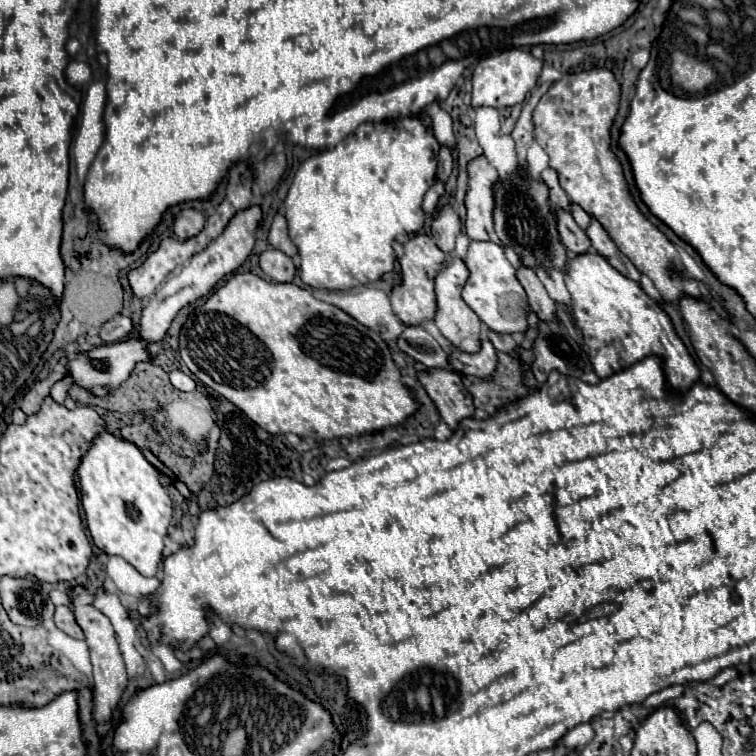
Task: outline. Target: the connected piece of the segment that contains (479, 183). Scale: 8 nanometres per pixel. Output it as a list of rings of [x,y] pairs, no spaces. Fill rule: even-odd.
[[[482,154],[474,160],[470,160],[468,164],[468,192],[466,192],[466,234],[470,240],[490,240],[490,230],[494,226],[494,218],[492,218],[492,212],[494,212],[494,190],[492,186],[498,182],[498,172],[496,168],[488,162],[488,158]]]

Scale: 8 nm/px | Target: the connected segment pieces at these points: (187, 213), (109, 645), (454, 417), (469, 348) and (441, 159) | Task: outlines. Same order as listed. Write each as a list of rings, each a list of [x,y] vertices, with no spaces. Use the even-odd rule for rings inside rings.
[[[182,208],[180,214],[174,218],[174,234],[184,240],[196,236],[204,228],[204,214],[196,208]]]
[[[74,586],[68,590],[68,594],[72,598],[72,610],[74,610],[74,616],[78,620],[78,626],[84,630],[86,644],[90,648],[92,666],[94,666],[94,702],[96,702],[94,718],[98,724],[98,732],[104,734],[110,728],[108,720],[112,716],[112,710],[116,708],[116,704],[118,704],[118,700],[120,700],[120,696],[128,684],[126,666],[124,666],[122,652],[120,652],[118,642],[116,642],[116,632],[110,624],[110,618],[94,606],[94,600],[96,600],[94,590],[86,588],[86,586]]]
[[[432,368],[426,372],[418,372],[418,380],[452,430],[458,426],[460,420],[474,414],[472,396],[462,386],[458,372],[446,368]]]
[[[452,256],[446,260],[444,268],[438,272],[436,280],[434,280],[434,290],[436,290],[436,326],[440,328],[442,336],[458,346],[464,352],[478,352],[480,348],[480,330],[482,330],[482,322],[478,320],[478,316],[474,316],[474,312],[470,312],[470,308],[466,308],[466,302],[460,296],[460,290],[464,286],[464,282],[468,280],[468,268],[466,264],[458,258]]]
[[[440,146],[440,154],[438,154],[438,180],[442,180],[442,182],[446,182],[448,180],[448,176],[450,176],[450,172],[452,172],[452,152],[450,152],[450,148],[448,146]]]

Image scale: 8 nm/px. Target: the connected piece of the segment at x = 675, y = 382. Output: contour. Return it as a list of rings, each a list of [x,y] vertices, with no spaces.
[[[586,252],[586,256],[574,256],[568,260],[568,274],[564,274],[566,288],[572,296],[570,318],[584,336],[588,354],[598,354],[598,360],[590,360],[600,378],[612,376],[646,356],[658,354],[666,362],[666,384],[686,392],[698,378],[700,370],[688,354],[684,342],[678,338],[670,316],[656,304],[638,282],[622,276],[616,268],[610,268],[598,252]]]

